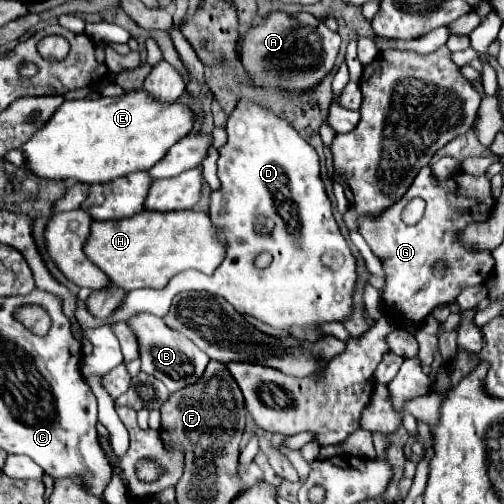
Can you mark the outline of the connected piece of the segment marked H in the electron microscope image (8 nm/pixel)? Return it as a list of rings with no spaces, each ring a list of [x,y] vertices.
[[[140,211],[130,219],[92,221],[90,235],[84,243],[84,255],[100,267],[108,279],[126,293],[142,287],[162,289],[174,275],[196,269],[212,273],[224,259],[226,249],[212,237],[210,219],[206,213],[188,211]]]

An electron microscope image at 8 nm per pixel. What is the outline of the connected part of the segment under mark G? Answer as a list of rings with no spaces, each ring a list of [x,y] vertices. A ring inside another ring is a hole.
[[[422,167],[400,201],[386,207],[386,211],[374,219],[370,219],[370,215],[362,215],[358,219],[358,233],[366,239],[372,253],[382,263],[386,275],[382,303],[386,309],[390,309],[386,313],[396,325],[404,325],[404,321],[422,323],[424,317],[438,305],[452,303],[464,285],[478,285],[486,281],[486,277],[494,271],[492,255],[488,251],[476,253],[464,249],[458,243],[458,235],[468,223],[486,219],[492,207],[494,197],[490,193],[490,181],[484,175],[472,177],[464,171],[456,171],[444,183],[436,183],[432,179],[432,169]],[[412,197],[422,197],[426,201],[426,211],[418,223],[404,225],[400,211]],[[438,261],[446,265],[442,277],[434,273],[434,265]]]

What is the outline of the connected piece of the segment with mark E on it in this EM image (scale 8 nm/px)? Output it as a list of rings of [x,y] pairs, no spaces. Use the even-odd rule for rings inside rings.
[[[146,91],[122,97],[64,101],[56,113],[22,147],[24,167],[40,179],[108,183],[136,171],[148,171],[162,155],[192,129],[194,115],[180,103],[158,103]]]

